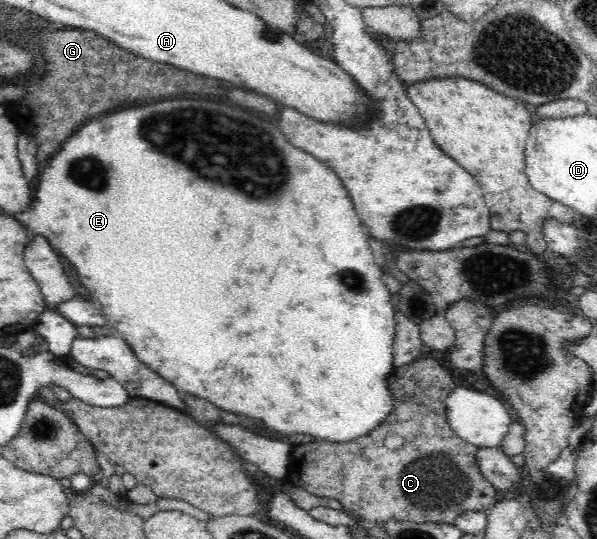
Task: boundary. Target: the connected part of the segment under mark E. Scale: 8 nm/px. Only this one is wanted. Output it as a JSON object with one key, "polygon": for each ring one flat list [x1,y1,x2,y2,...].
{"polygon":[[160,99,159,102,128,108,80,126,40,172,34,201,22,214,16,214,16,219,26,227,28,236,46,236,50,244,76,266,80,282,86,286,108,324,126,336,123,339,140,362,170,382,181,396,198,397,226,412,260,418,268,428,284,436,310,434,318,440,352,442,370,434,393,410,388,382,394,370,396,310,390,303,390,290,382,281,383,272,372,258,368,234,362,234,360,218,341,178,314,156,294,148,278,126,269,124,266,112,237,105,230,99,228,106,200,100,166,102]]}

